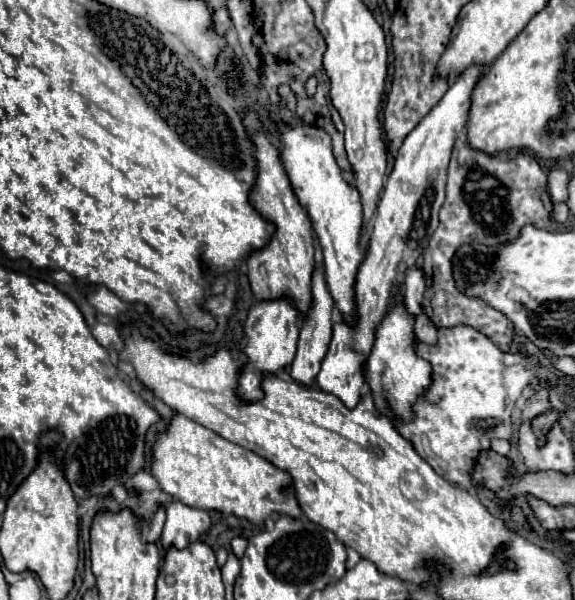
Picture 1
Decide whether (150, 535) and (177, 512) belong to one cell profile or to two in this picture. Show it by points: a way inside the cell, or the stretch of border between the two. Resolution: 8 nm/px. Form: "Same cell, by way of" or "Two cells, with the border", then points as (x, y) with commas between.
Two cells, with the border (161, 540), (162, 531), (167, 517), (165, 504)

